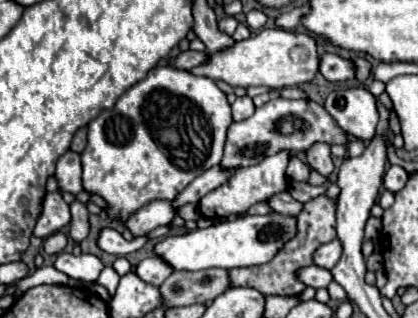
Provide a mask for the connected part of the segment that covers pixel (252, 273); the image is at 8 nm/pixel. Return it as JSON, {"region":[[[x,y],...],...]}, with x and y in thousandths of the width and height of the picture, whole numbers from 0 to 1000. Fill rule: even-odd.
{"region":[[[763,613],[730,638],[725,664],[711,682],[711,739],[691,752],[677,783],[634,833],[610,833],[596,846],[548,846],[548,903],[600,903],[629,928],[715,928],[730,896],[715,884],[711,852],[720,840],[749,833],[749,796],[768,758],[801,752],[801,657],[806,638],[778,613]]]}

